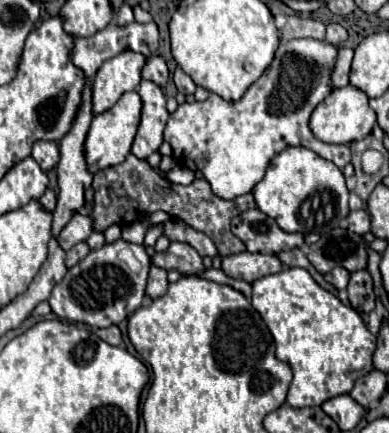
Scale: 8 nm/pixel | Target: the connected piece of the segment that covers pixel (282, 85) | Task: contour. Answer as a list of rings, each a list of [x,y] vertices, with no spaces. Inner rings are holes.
[[[299,38],[299,40],[283,40],[279,50],[275,52],[275,60],[263,72],[263,76],[245,92],[245,96],[237,102],[227,102],[217,94],[209,94],[205,102],[185,102],[181,104],[167,120],[165,126],[165,140],[173,148],[173,156],[177,162],[191,166],[195,164],[197,170],[203,172],[205,180],[209,182],[213,194],[225,200],[233,200],[241,194],[253,190],[253,186],[263,178],[267,164],[271,158],[281,152],[285,146],[305,146],[317,152],[321,158],[333,162],[337,168],[345,168],[351,162],[351,152],[345,144],[325,144],[317,140],[309,128],[311,112],[333,92],[331,74],[337,62],[339,50],[337,46],[313,40],[313,38]]]

